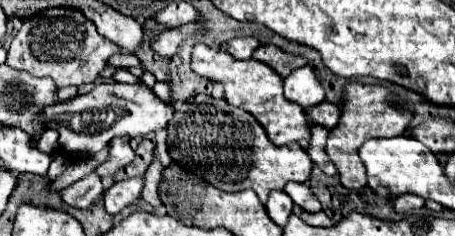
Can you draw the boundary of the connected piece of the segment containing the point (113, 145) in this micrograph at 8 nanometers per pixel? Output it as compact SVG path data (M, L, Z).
M119 136L119 138L113 138L109 142L109 156L103 164L99 164L99 168L95 168L95 174L105 180L105 178L111 178L115 172L119 172L121 168L125 168L127 164L133 162L135 158L135 152L133 148L129 146L129 136Z

